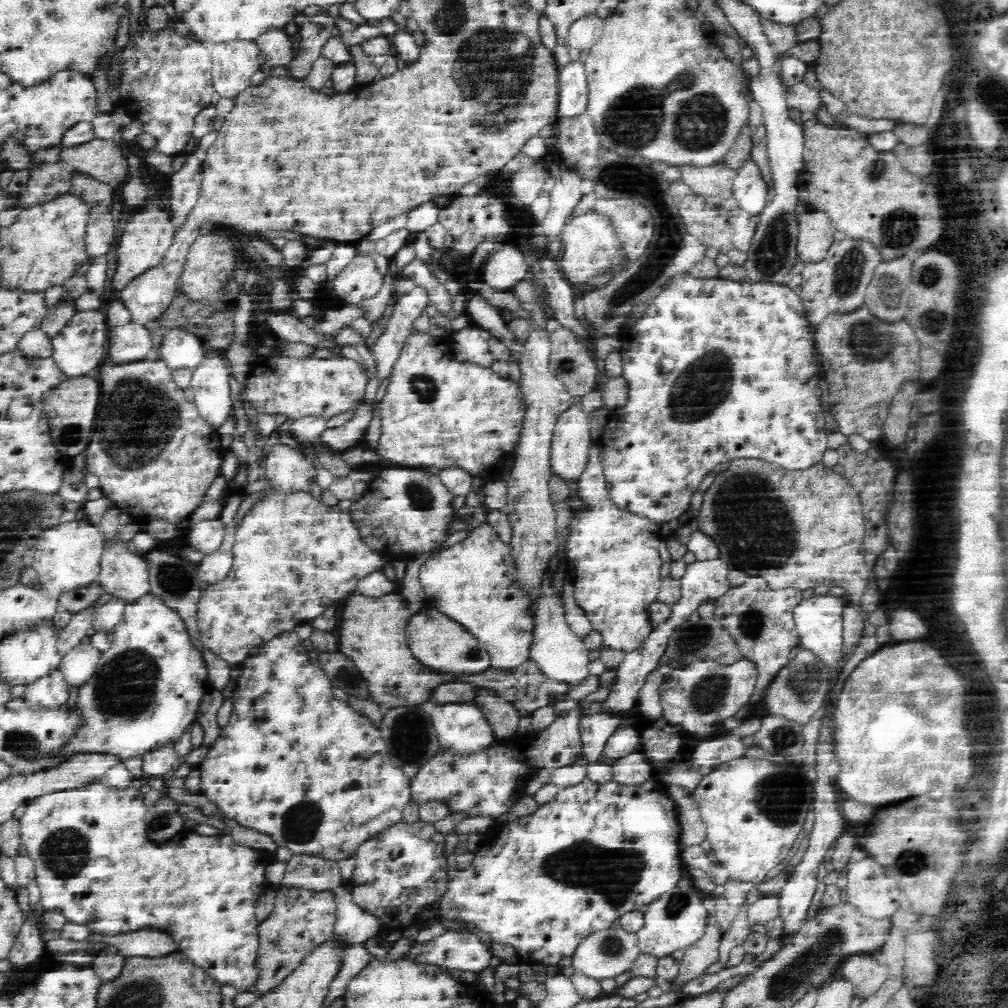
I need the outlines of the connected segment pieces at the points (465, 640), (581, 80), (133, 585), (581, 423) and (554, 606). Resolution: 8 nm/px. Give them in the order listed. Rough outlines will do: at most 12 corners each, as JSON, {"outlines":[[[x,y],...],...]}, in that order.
{"outlines":[[[424,607],[408,624],[414,658],[440,674],[480,674],[490,653],[460,622]],[[582,61],[558,69],[557,118],[584,114],[588,102]],[[120,525],[120,543],[105,546],[99,583],[126,601],[152,592],[145,556],[128,540],[142,525]],[[578,404],[556,421],[552,472],[576,480],[591,443],[589,414]],[[546,572],[529,658],[574,690],[590,676],[589,650],[565,619]]]}

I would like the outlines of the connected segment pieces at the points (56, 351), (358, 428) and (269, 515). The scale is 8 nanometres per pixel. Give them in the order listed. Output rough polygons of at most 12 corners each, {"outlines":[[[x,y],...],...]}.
{"outlines":[[[76,312],[51,340],[67,378],[98,370],[106,356],[106,315]],[[361,403],[352,420],[324,430],[319,444],[341,453],[364,443],[373,408]],[[263,497],[197,604],[232,667],[381,571],[349,513]]]}

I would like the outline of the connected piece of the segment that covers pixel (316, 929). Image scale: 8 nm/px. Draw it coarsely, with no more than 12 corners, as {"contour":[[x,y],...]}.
{"contour":[[332,891],[275,892],[257,926],[252,996],[330,938]]}

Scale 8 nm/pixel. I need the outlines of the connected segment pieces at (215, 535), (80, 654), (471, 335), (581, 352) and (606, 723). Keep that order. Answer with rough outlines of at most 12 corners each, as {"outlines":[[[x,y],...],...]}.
{"outlines":[[[219,518],[190,526],[189,547],[207,555],[220,548],[225,524]],[[80,643],[61,658],[59,671],[71,687],[96,672],[101,652]],[[468,326],[448,337],[453,348],[482,368],[494,362],[481,330]],[[570,331],[551,334],[549,366],[571,396],[596,384],[596,364]],[[583,704],[580,760],[600,761],[606,742],[623,722],[601,706]]]}

